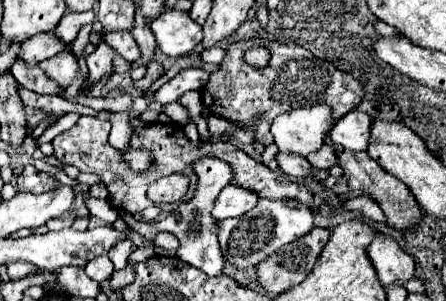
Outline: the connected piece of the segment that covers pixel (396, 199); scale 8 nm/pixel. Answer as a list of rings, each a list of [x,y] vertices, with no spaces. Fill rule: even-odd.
[[[332,143],[332,147],[334,147],[336,157],[338,157],[338,163],[336,165],[342,167],[344,177],[350,181],[350,189],[360,189],[360,191],[368,193],[382,207],[382,211],[388,217],[388,223],[392,227],[396,227],[398,231],[404,231],[406,227],[414,225],[420,219],[422,213],[420,213],[420,207],[418,207],[416,199],[412,197],[410,189],[402,181],[398,181],[396,177],[388,175],[376,161],[372,161],[368,157],[366,151],[364,153],[342,153],[344,149],[340,149],[340,145],[334,145]]]

